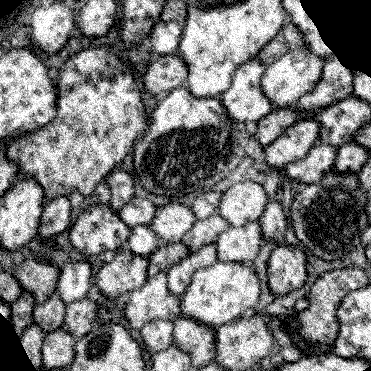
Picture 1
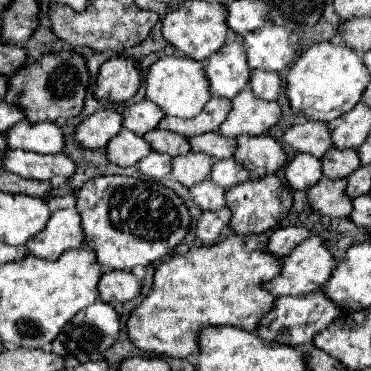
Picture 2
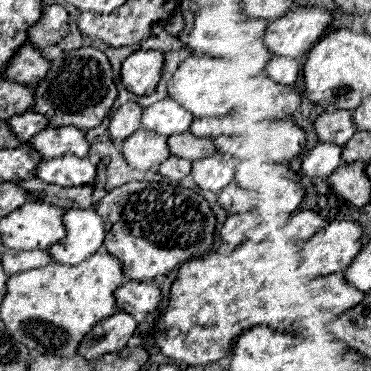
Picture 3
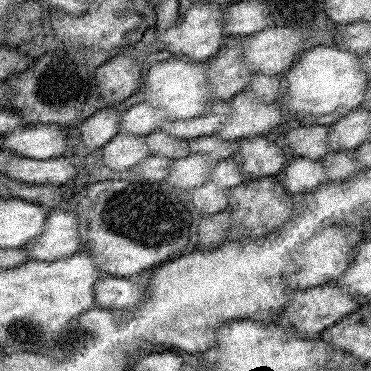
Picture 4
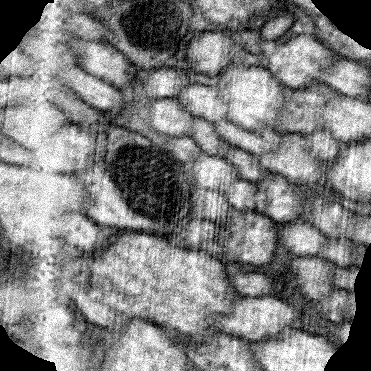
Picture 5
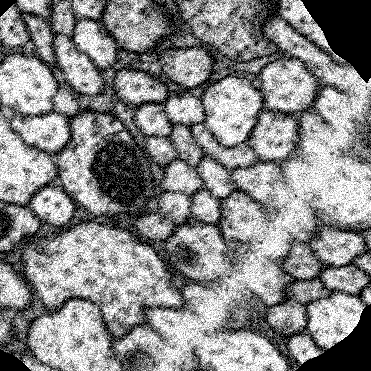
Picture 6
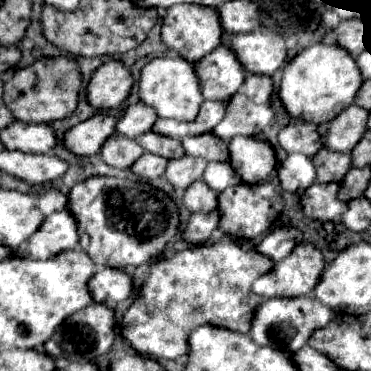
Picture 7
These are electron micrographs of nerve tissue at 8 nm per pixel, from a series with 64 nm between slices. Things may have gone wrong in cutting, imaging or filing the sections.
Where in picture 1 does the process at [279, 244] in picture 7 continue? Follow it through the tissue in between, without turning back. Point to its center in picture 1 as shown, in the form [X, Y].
[55, 219]

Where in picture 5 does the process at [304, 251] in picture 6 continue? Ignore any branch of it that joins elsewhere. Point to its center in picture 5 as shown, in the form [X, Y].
[343, 252]

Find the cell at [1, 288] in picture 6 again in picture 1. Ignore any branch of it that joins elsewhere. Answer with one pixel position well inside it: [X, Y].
[96, 15]

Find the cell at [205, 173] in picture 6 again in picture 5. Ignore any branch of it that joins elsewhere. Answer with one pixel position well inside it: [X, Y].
[248, 165]

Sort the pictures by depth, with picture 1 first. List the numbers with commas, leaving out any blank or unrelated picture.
1, 3, 5, 4, 2, 7, 6

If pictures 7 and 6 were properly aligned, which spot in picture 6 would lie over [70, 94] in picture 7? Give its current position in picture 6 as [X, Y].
[162, 46]

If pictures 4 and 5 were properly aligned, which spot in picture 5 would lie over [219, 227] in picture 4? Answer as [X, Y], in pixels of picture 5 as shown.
[198, 231]

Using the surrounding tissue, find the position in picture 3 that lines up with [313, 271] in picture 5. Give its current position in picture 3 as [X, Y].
[341, 181]

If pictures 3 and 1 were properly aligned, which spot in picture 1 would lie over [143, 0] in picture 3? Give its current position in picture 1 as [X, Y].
[329, 323]

